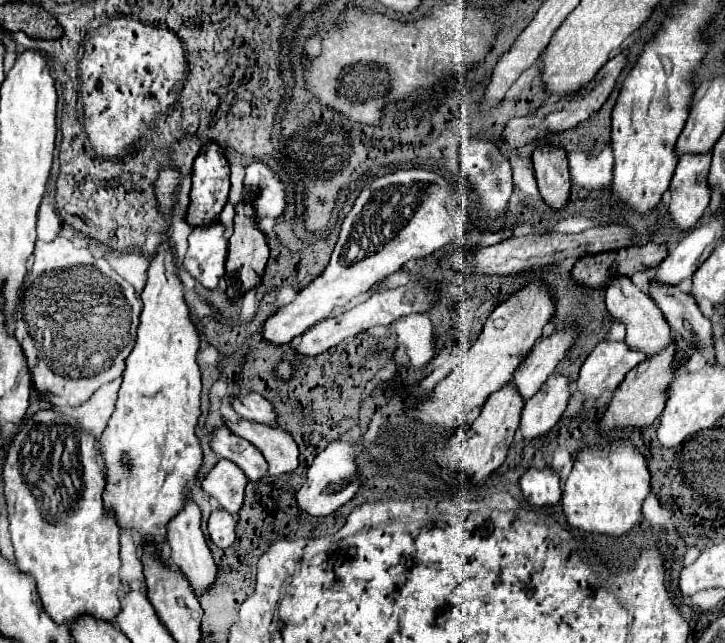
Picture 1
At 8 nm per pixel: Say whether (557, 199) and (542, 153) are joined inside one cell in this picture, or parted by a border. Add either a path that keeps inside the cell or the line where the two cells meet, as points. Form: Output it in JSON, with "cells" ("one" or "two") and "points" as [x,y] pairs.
{"cells":"one","points":[[556,176]]}

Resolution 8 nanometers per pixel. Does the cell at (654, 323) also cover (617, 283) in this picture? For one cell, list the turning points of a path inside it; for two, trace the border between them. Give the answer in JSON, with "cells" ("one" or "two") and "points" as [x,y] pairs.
{"cells":"one","points":[[624,283]]}

